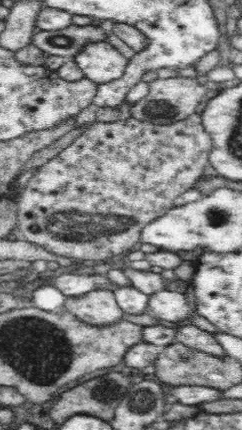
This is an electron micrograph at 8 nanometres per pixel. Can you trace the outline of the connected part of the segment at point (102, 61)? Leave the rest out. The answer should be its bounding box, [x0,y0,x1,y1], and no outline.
[74,42,126,86]

